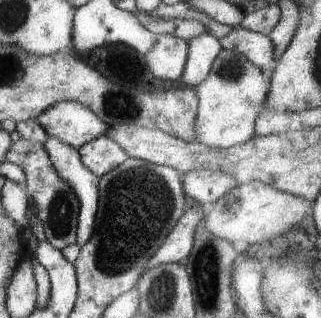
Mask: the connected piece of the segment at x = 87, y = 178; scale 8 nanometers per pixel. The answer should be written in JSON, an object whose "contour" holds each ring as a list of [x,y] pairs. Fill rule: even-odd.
{"contour":[[[47,135],[42,144],[55,172],[70,184],[78,200],[78,225],[76,245],[81,246],[91,236],[95,211],[98,205],[98,176],[81,164],[76,148],[67,146],[55,137]]]}

